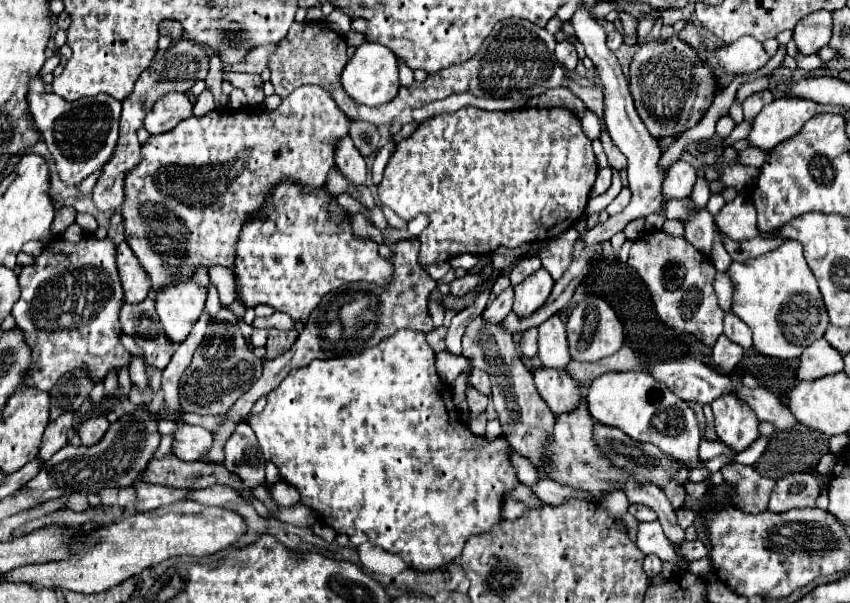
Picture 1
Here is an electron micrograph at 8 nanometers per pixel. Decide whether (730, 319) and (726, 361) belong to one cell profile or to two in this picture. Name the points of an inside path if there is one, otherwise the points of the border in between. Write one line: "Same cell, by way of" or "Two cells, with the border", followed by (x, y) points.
Two cells, with the border (724, 336), (727, 336), (731, 341), (733, 341), (733, 343), (740, 345), (744, 350)

